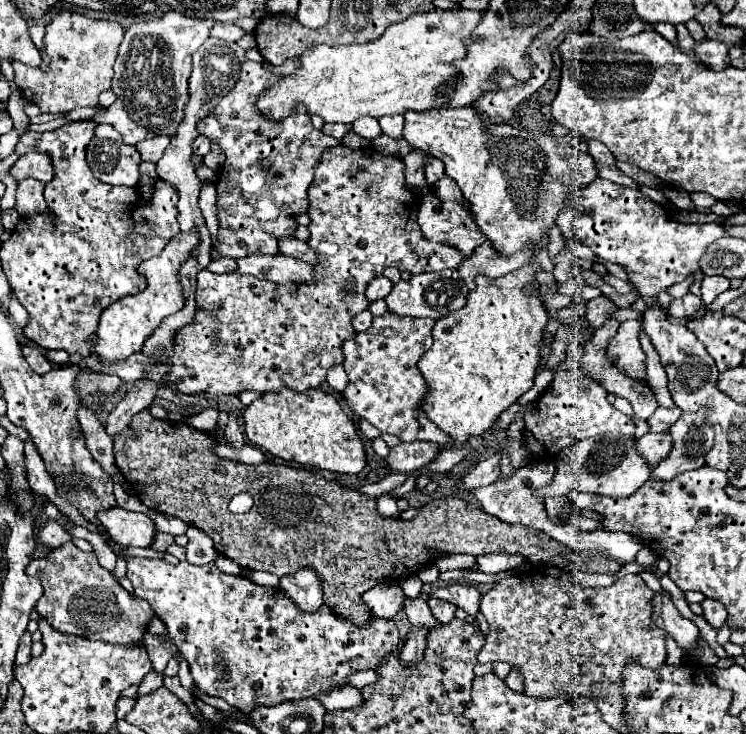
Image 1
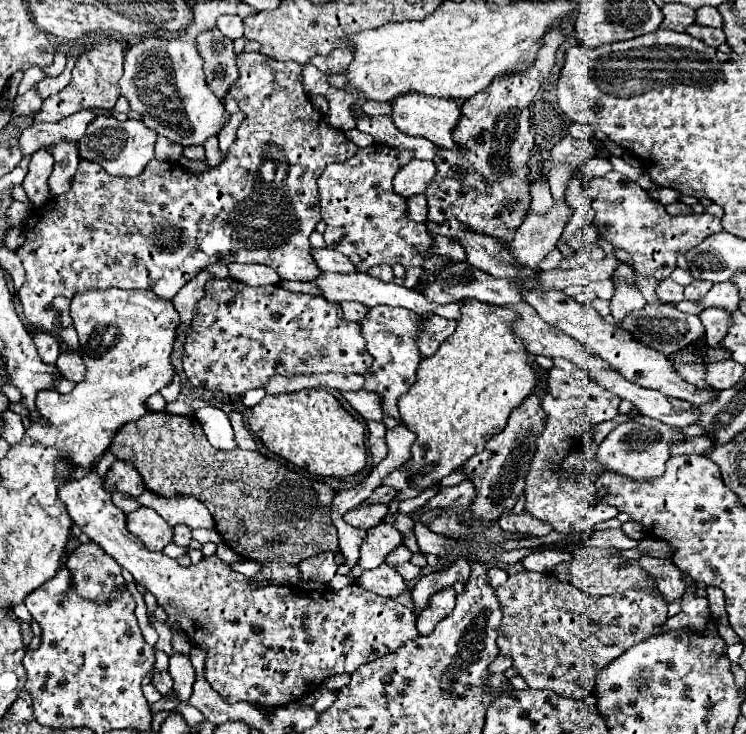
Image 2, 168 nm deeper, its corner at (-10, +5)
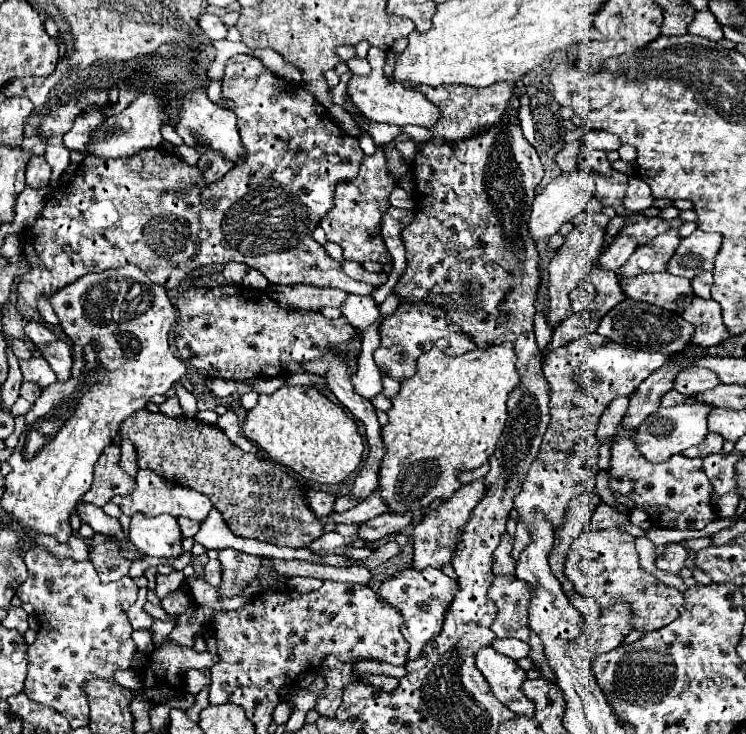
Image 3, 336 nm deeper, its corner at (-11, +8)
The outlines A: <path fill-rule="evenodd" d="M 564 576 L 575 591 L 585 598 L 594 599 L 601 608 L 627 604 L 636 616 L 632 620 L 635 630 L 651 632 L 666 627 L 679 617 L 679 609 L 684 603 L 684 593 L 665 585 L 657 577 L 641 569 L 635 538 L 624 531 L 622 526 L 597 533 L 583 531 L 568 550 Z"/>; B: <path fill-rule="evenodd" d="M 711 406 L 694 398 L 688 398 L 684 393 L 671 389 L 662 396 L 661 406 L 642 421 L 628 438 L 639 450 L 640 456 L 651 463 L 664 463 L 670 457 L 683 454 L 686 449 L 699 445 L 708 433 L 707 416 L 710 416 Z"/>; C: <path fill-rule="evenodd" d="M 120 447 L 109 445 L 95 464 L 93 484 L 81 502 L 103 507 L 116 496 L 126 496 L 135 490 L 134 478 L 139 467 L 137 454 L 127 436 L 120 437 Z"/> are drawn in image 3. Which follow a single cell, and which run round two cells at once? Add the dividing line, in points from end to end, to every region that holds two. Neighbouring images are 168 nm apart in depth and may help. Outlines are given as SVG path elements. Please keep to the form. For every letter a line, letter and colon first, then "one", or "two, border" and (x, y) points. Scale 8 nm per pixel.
A: one
B: two, border (688, 398), (678, 404), (661, 406)
C: two, border (120, 447), (117, 464), (133, 478)

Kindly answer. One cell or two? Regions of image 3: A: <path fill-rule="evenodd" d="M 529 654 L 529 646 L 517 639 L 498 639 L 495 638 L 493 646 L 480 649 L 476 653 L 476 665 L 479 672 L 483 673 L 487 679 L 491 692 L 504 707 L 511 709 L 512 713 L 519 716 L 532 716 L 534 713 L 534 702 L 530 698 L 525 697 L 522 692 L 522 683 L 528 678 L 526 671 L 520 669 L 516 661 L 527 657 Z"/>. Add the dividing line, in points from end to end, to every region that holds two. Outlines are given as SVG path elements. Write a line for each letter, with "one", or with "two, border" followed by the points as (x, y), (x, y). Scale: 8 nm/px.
A: two, border (492, 648), (509, 656), (515, 662)

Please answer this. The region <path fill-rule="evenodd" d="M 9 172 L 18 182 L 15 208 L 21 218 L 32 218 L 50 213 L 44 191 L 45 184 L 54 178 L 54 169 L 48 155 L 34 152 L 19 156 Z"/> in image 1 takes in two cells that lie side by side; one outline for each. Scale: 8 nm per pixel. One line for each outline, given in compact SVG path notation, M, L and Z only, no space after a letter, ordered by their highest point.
M40 152L19 156L9 172L16 182L31 178L46 184L54 178L52 160L48 155Z
M37 179L18 182L15 192L15 208L21 218L32 218L50 213L50 206L44 198L45 183Z

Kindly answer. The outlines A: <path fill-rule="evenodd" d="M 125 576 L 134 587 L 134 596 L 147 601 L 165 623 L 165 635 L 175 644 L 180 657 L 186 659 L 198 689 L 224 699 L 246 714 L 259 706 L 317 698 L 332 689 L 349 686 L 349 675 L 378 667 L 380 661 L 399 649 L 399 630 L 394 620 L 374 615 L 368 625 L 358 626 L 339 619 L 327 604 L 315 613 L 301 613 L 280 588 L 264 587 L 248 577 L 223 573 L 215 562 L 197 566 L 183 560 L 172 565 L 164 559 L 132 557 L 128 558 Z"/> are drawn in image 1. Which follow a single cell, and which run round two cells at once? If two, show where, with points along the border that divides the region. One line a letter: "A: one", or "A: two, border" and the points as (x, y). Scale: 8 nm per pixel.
A: one

